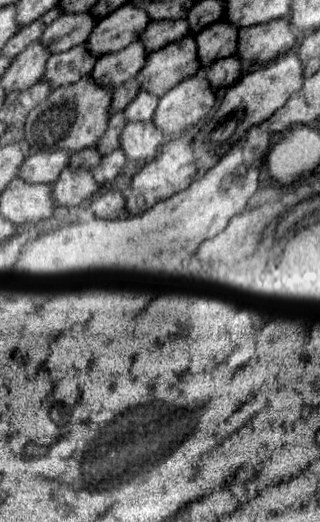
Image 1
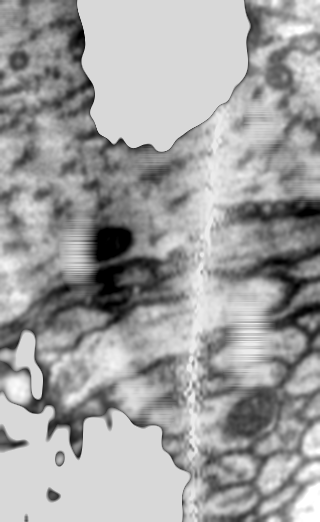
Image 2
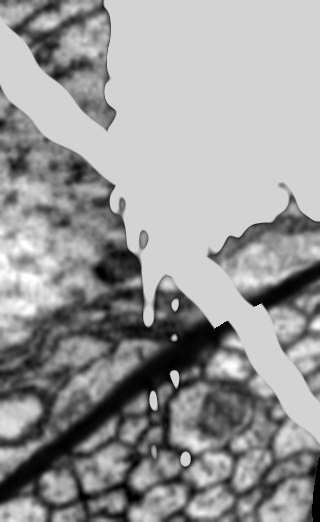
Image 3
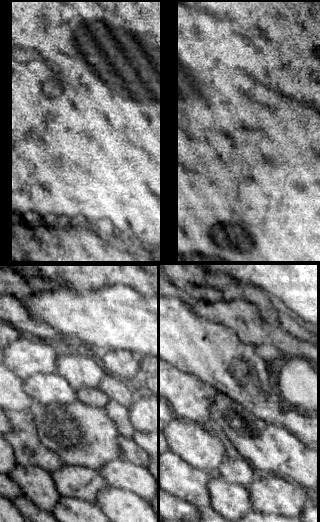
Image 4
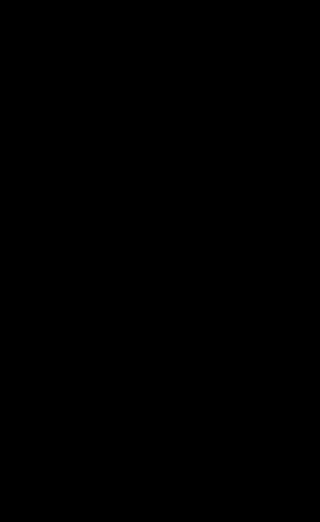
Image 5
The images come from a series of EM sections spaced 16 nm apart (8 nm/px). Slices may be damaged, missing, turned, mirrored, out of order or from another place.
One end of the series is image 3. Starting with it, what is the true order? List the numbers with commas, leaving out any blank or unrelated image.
3, 1, 2, 4

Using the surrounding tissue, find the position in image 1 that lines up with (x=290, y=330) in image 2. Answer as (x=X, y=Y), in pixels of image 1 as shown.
(x=16, y=217)

